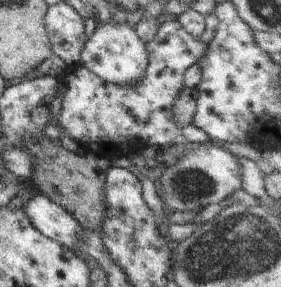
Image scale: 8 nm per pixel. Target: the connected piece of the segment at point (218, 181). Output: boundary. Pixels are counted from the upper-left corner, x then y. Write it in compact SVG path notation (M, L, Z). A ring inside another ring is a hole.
M203 146L191 150L175 166L163 163L165 171L159 180L155 181L157 196L163 204L173 211L195 210L208 204L220 203L229 198L238 188L241 188L242 173L239 159L225 149Z

